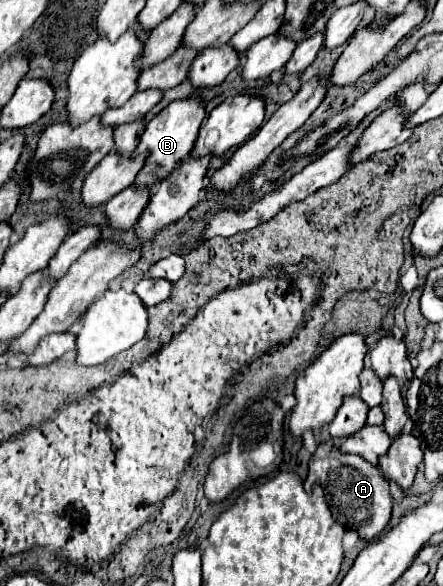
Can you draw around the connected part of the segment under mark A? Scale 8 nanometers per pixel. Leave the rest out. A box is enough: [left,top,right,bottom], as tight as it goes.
[304,441,392,541]

